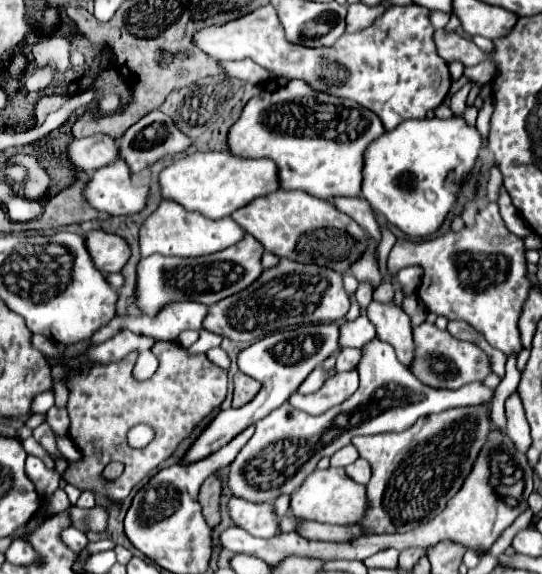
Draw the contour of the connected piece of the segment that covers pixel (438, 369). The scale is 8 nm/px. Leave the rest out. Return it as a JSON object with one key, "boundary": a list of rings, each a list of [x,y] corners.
{"boundary":[[[421,323],[419,327],[413,329],[413,339],[415,339],[415,361],[411,371],[429,387],[441,387],[441,389],[457,389],[465,383],[473,381],[483,381],[491,373],[491,363],[489,357],[473,343],[469,341],[459,341],[449,331],[437,329],[433,323]]]}

